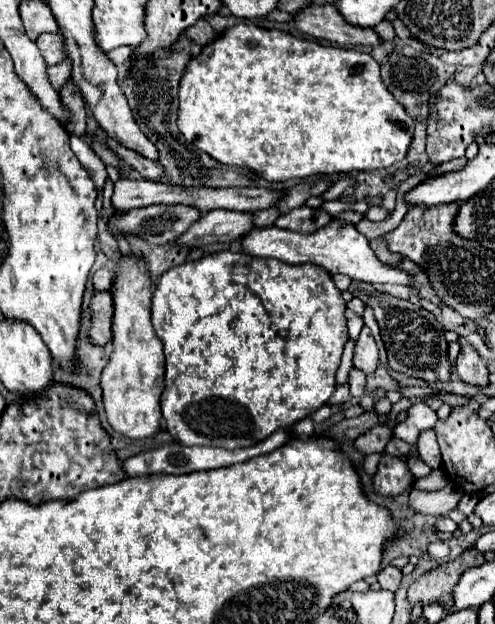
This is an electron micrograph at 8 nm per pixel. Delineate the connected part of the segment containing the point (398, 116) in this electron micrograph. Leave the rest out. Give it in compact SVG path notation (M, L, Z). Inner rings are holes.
M238 24L226 28L194 56L178 88L180 134L226 166L250 168L270 182L316 174L378 170L402 160L408 152L414 122L388 92L376 60L368 54L300 40L284 30Z

